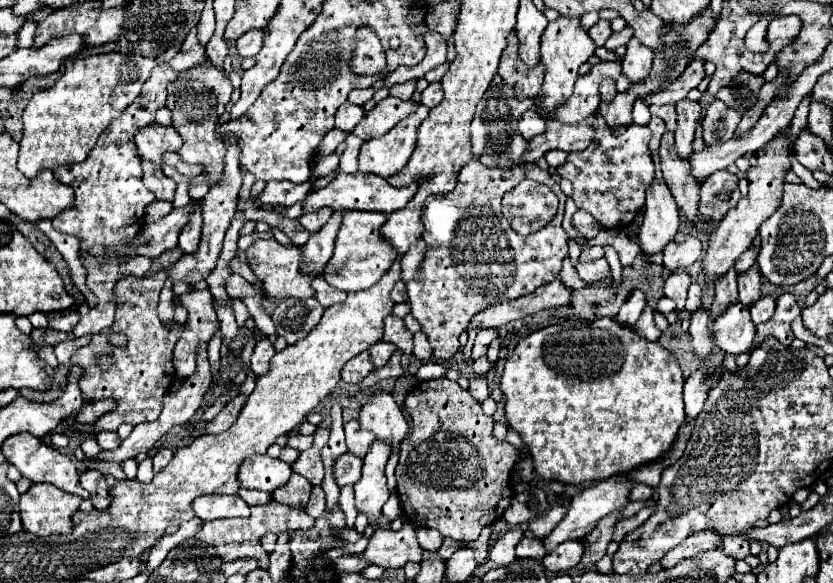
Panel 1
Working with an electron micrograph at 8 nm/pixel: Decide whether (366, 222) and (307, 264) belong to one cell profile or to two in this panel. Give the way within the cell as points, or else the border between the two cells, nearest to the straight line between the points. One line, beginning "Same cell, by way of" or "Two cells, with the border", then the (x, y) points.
Two cells, with the border (321, 275), (322, 270), (326, 268), (327, 263), (331, 260), (343, 212)

